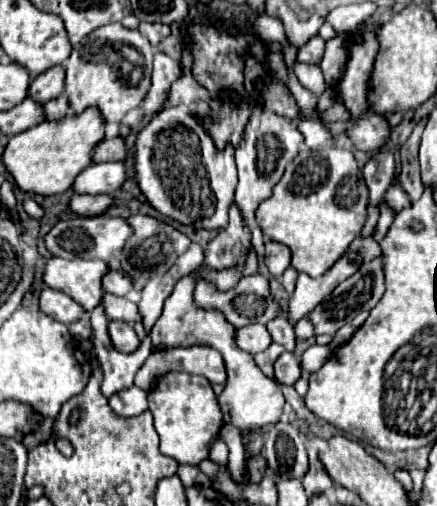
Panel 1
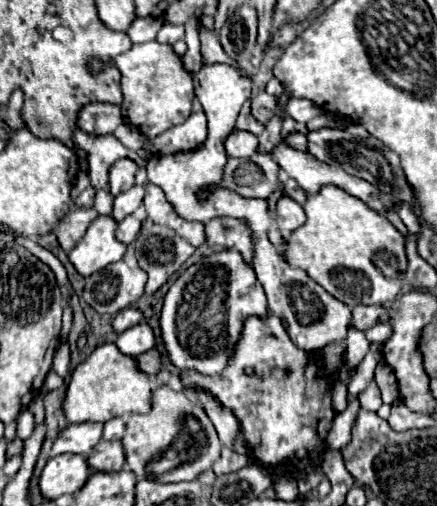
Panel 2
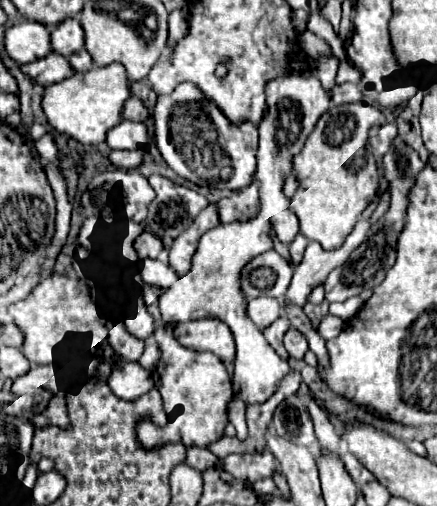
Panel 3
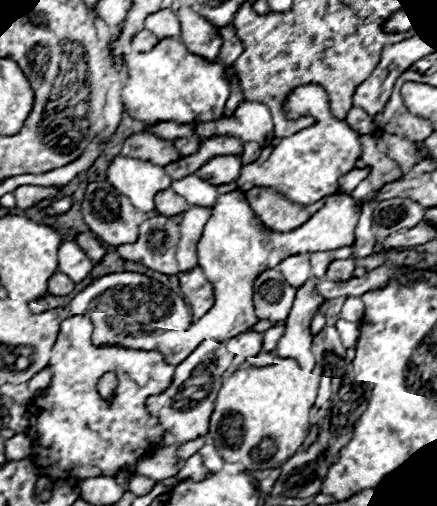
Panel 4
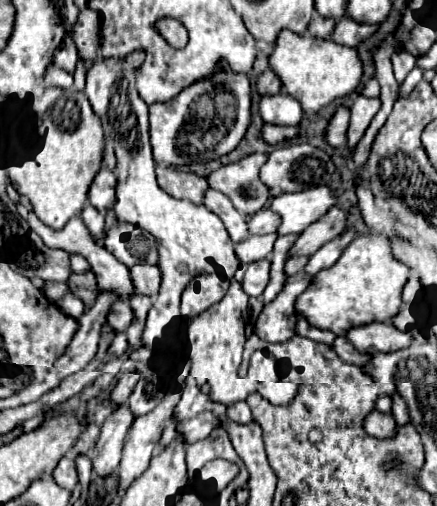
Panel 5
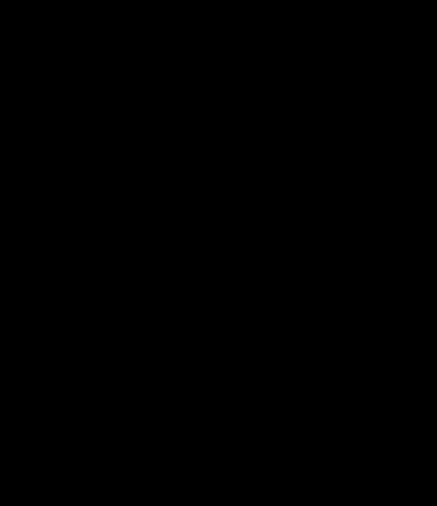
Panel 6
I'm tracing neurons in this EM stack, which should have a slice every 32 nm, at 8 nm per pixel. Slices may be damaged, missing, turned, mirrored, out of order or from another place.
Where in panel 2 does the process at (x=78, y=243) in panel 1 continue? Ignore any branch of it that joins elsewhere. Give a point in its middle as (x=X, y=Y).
(x=117, y=285)

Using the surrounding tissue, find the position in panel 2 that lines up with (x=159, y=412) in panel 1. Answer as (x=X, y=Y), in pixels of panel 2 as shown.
(x=130, y=98)

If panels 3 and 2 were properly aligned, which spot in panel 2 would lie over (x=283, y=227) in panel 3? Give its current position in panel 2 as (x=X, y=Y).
(x=288, y=214)

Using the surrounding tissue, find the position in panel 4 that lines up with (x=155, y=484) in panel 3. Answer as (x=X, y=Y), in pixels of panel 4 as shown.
(x=348, y=71)

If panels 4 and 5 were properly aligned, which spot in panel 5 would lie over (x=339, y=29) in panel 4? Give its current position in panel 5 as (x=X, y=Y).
(x=320, y=451)

